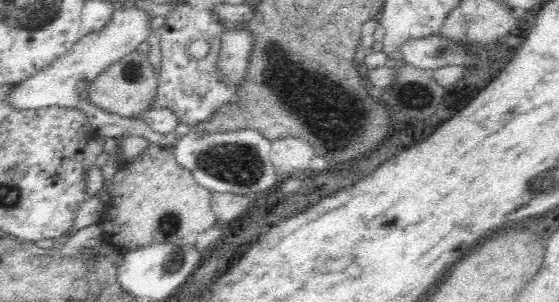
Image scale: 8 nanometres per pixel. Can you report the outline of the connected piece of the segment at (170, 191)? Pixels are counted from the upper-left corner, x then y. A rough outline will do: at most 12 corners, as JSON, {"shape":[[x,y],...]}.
{"shape":[[175,145],[124,160],[101,239],[196,245],[211,192]]}

